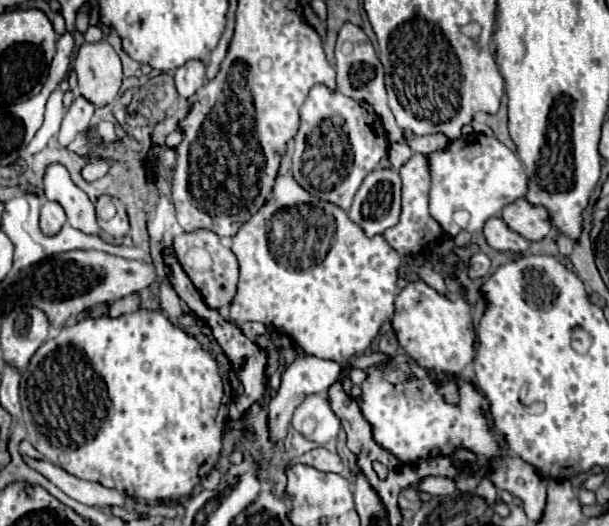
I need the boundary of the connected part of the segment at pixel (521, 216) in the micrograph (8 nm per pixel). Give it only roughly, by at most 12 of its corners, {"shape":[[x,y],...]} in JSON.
{"shape":[[518,199],[502,221],[528,241],[550,233],[546,211]]}

